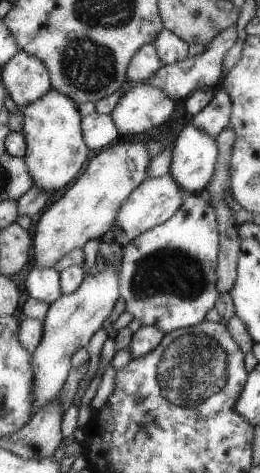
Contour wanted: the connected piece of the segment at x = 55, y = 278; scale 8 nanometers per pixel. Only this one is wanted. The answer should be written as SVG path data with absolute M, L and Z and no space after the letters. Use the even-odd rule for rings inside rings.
M33 267L24 283L30 298L46 301L49 305L62 295L60 272L54 268Z

